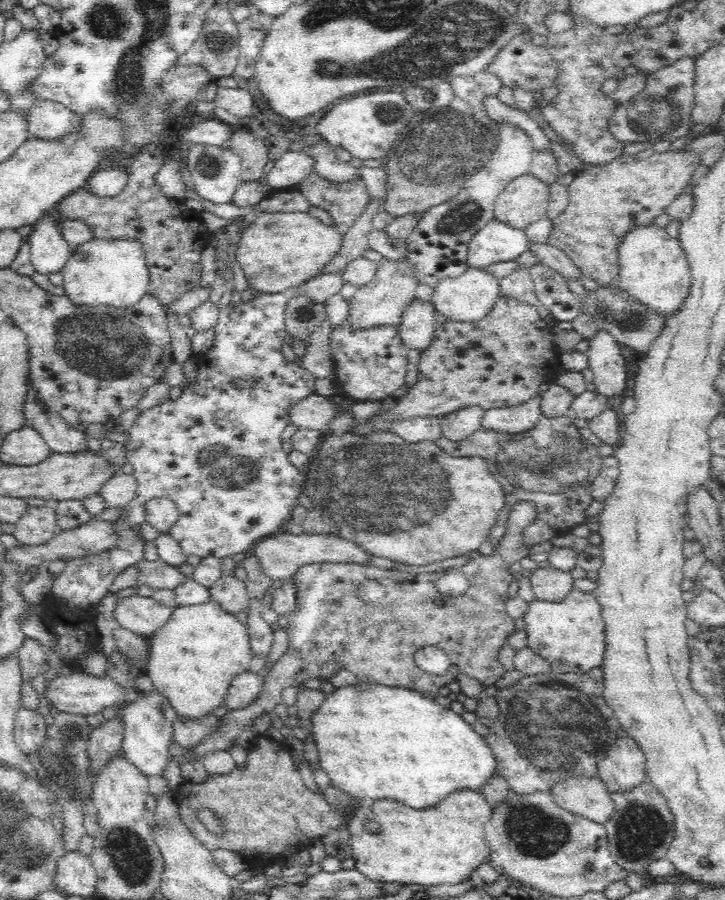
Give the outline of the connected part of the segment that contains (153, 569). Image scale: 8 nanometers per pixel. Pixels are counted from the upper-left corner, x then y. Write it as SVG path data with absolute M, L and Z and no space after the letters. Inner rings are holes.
M143 559L136 564L139 568L137 585L146 585L156 590L175 591L180 584L193 580L193 575L184 575L178 567L166 564L158 559L147 561Z

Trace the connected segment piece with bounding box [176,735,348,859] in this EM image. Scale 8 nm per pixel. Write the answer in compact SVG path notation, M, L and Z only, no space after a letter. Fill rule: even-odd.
M268 735L257 736L256 748L248 752L248 760L244 768L236 768L228 774L210 775L202 783L186 784L178 790L179 817L186 828L208 850L216 849L231 850L243 856L266 856L266 858L278 858L284 854L288 847L308 847L312 841L326 838L332 830L345 826L348 822L346 815L341 815L326 802L324 792L320 789L313 792L304 785L294 757L284 750L284 746L275 743ZM200 807L212 809L220 821L224 821L222 836L212 834L197 820L197 812Z

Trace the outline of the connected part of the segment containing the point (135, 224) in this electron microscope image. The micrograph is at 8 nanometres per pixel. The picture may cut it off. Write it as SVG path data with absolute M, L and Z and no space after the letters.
M154 140L125 163L127 184L116 196L96 196L86 186L66 196L55 207L59 218L82 219L92 227L92 233L98 239L132 238L142 243L146 265L150 269L148 293L158 298L163 305L178 300L190 289L200 285L200 252L204 246L208 246L210 235L204 222L202 228L198 226L200 212L182 210L182 202L168 198L156 184L154 176L164 166L166 158L162 144Z

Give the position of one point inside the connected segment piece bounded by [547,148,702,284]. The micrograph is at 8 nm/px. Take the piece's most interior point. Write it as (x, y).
(605, 201)

